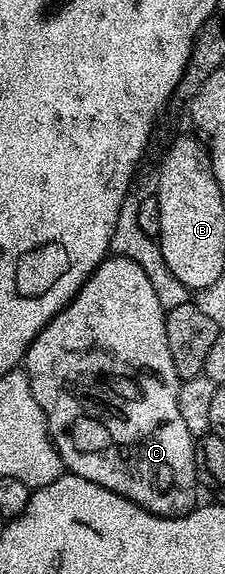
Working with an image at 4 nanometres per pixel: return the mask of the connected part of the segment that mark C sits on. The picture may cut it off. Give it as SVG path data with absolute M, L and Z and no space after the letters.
M109 255L104 262L86 279L86 283L74 295L74 299L30 343L28 353L24 356L22 368L28 375L30 391L34 391L34 399L38 399L38 407L46 415L48 433L52 437L52 444L55 445L58 455L64 461L65 470L75 473L82 479L90 479L118 495L128 497L138 507L142 507L148 513L153 513L159 517L185 517L197 508L195 467L195 447L196 441L186 431L186 422L182 420L182 415L178 411L178 391L180 390L180 376L176 374L174 359L170 359L170 347L166 343L166 319L164 318L165 307L158 301L154 286L147 278L146 272L138 263L132 262L126 257Z

